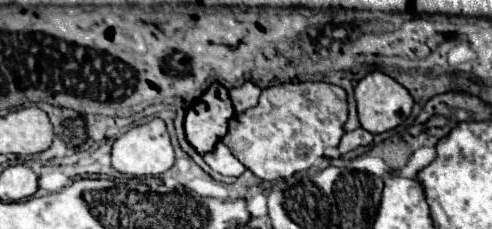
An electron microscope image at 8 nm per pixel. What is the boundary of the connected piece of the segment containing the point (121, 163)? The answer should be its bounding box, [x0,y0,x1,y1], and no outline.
[112,119,174,175]

